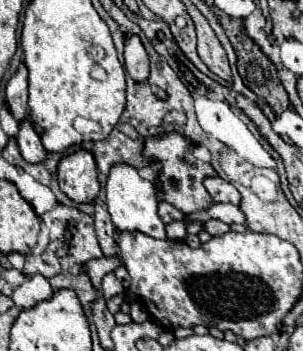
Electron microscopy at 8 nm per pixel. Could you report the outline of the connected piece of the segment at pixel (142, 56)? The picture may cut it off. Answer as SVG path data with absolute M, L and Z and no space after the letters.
M126 35L124 43L124 67L134 81L146 81L150 75L148 53L138 35Z

